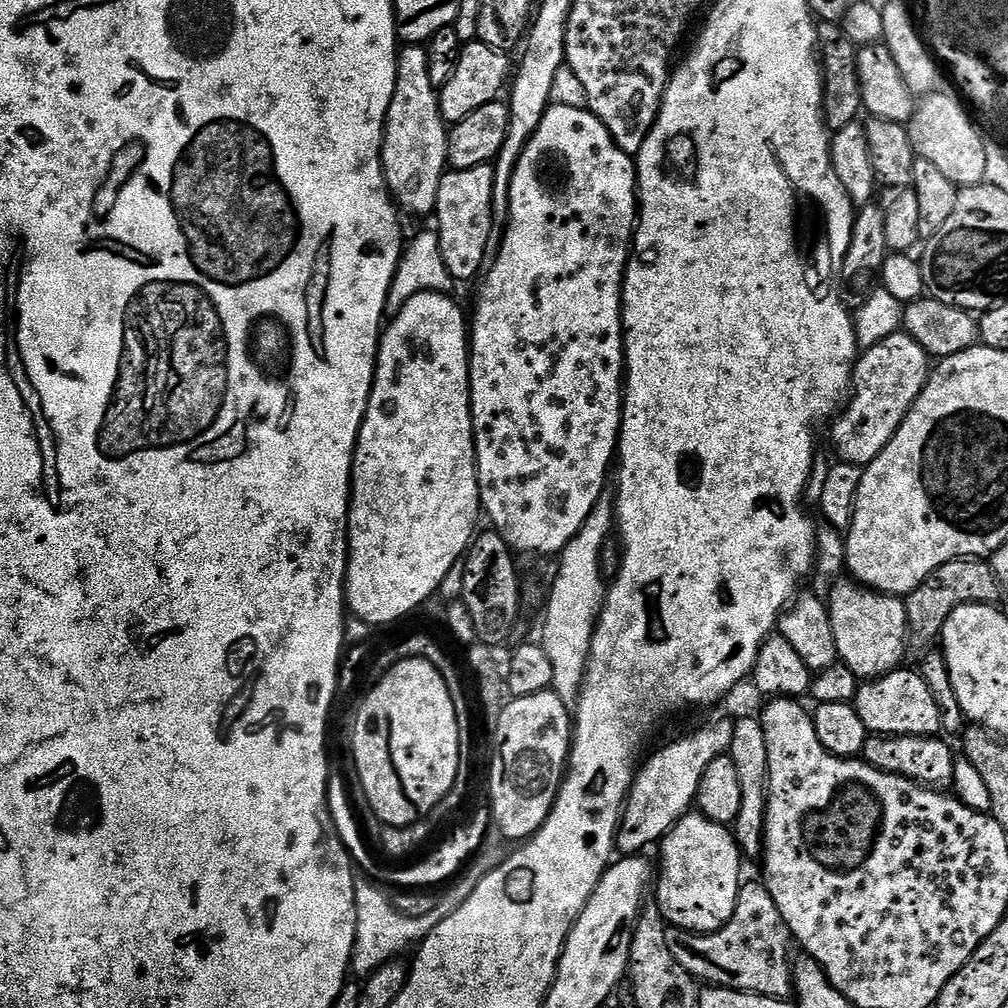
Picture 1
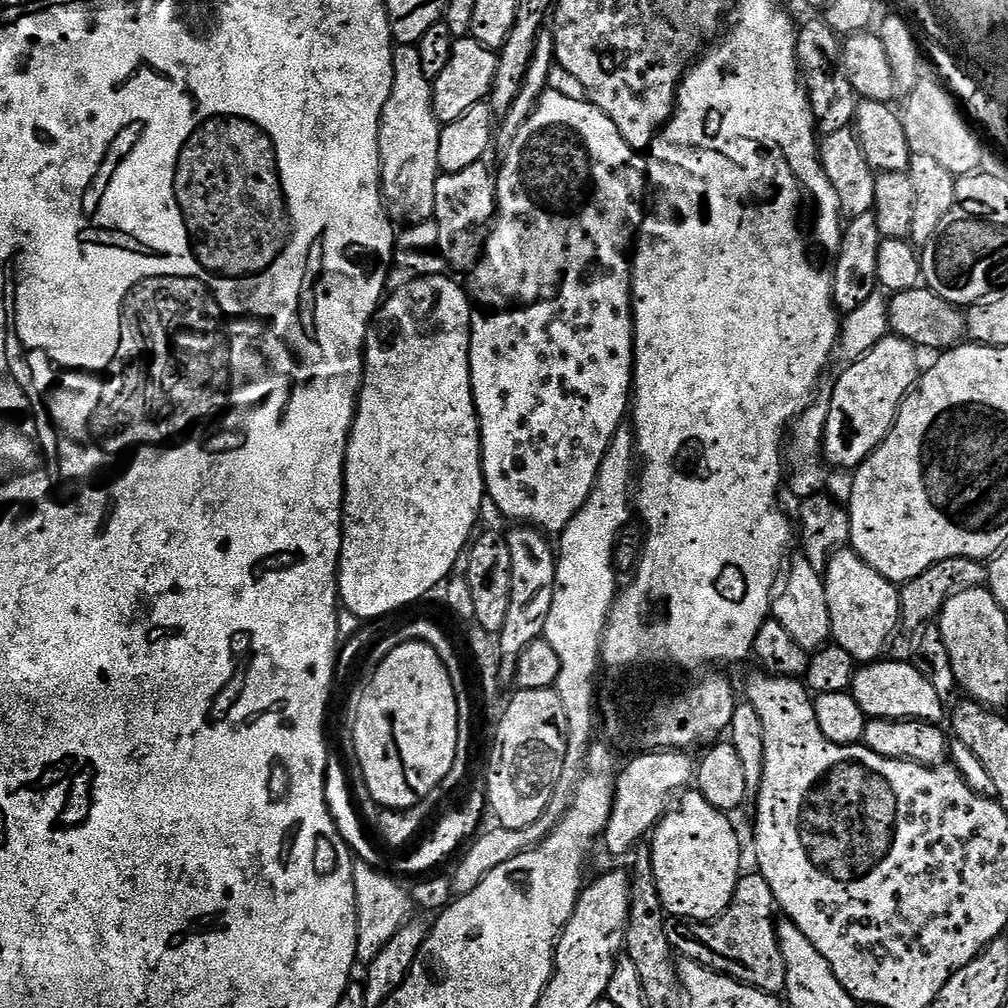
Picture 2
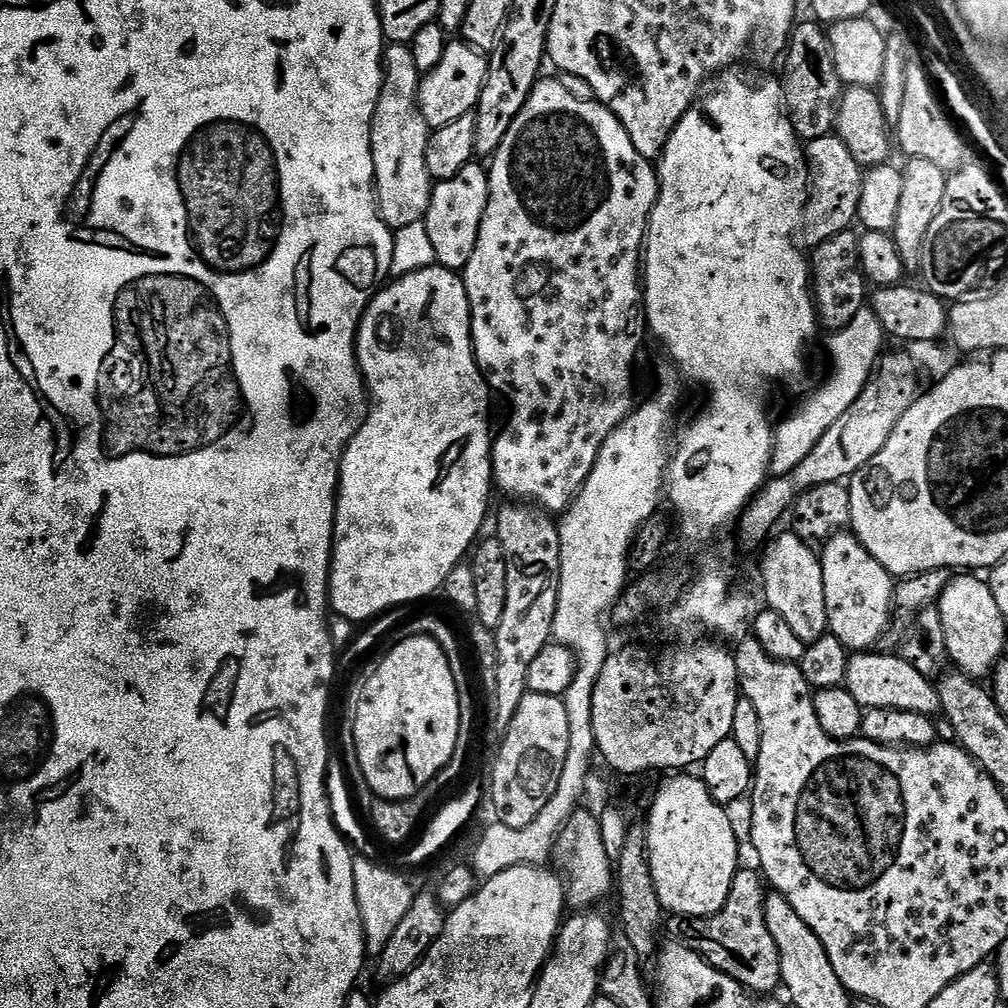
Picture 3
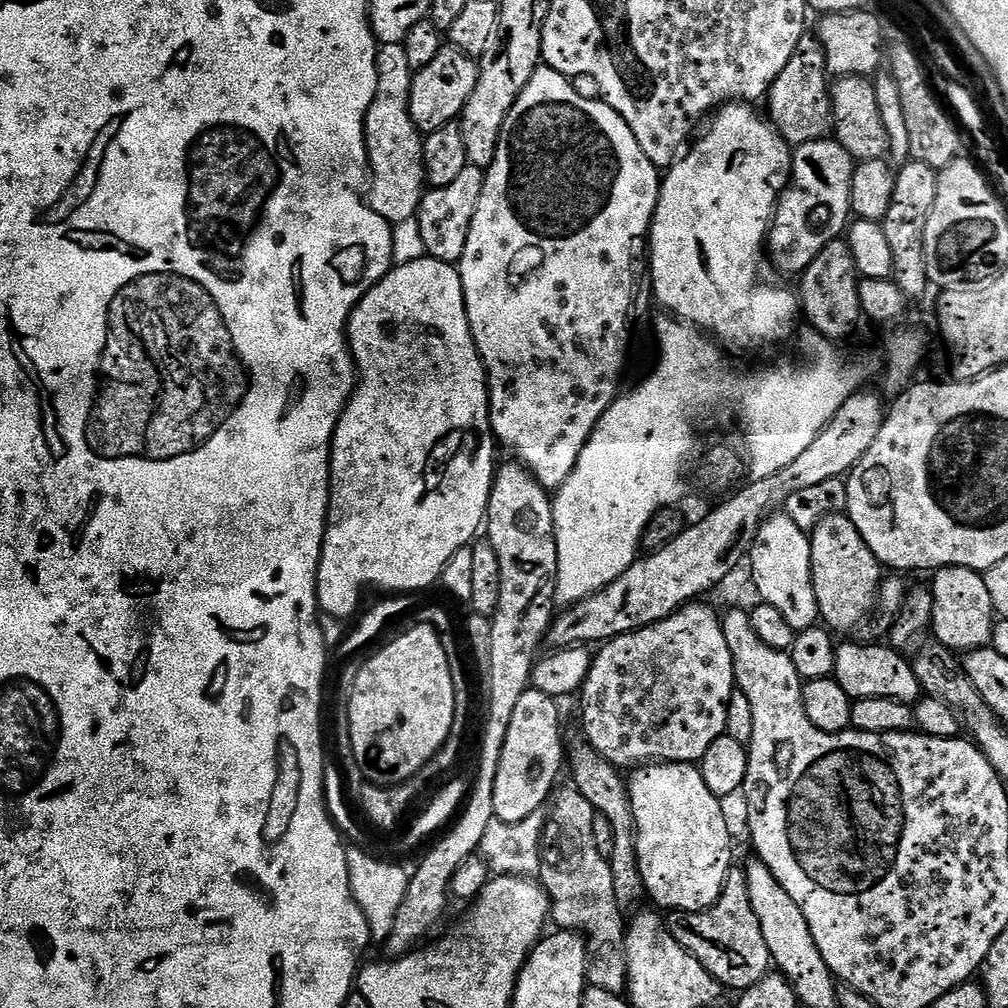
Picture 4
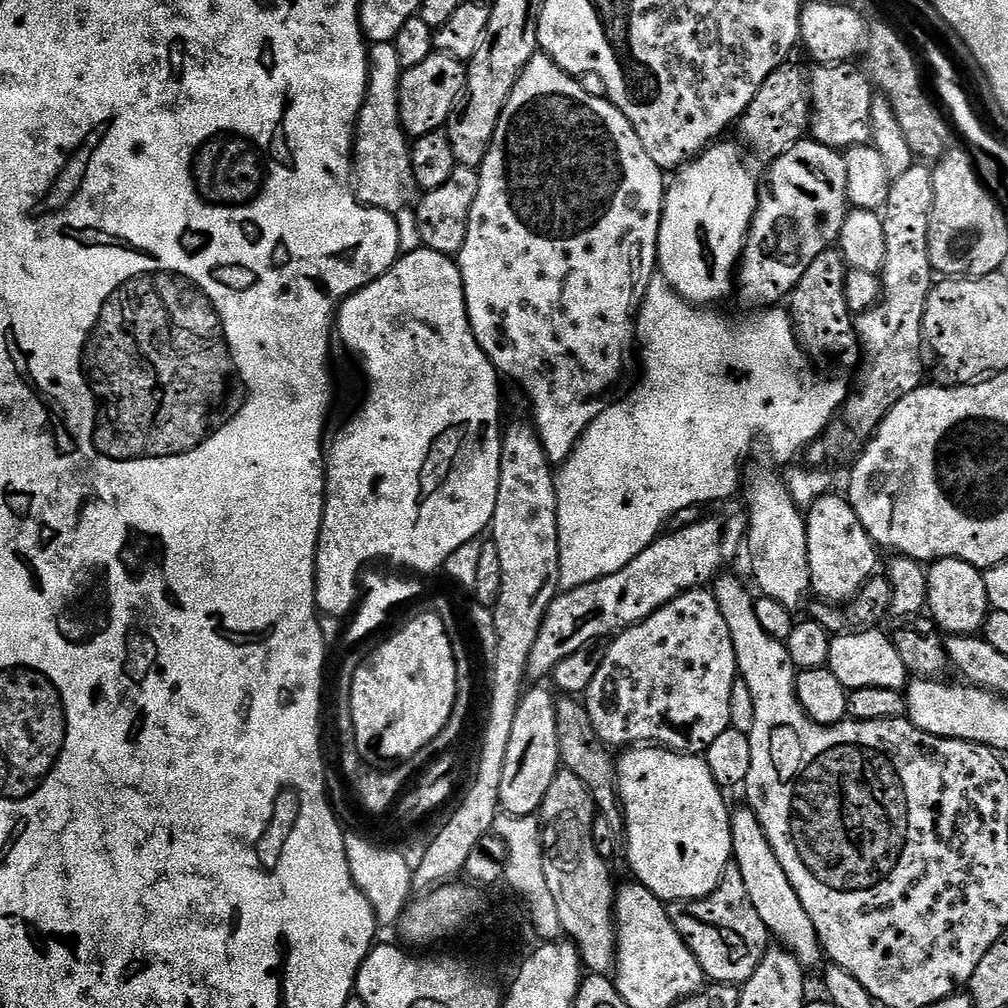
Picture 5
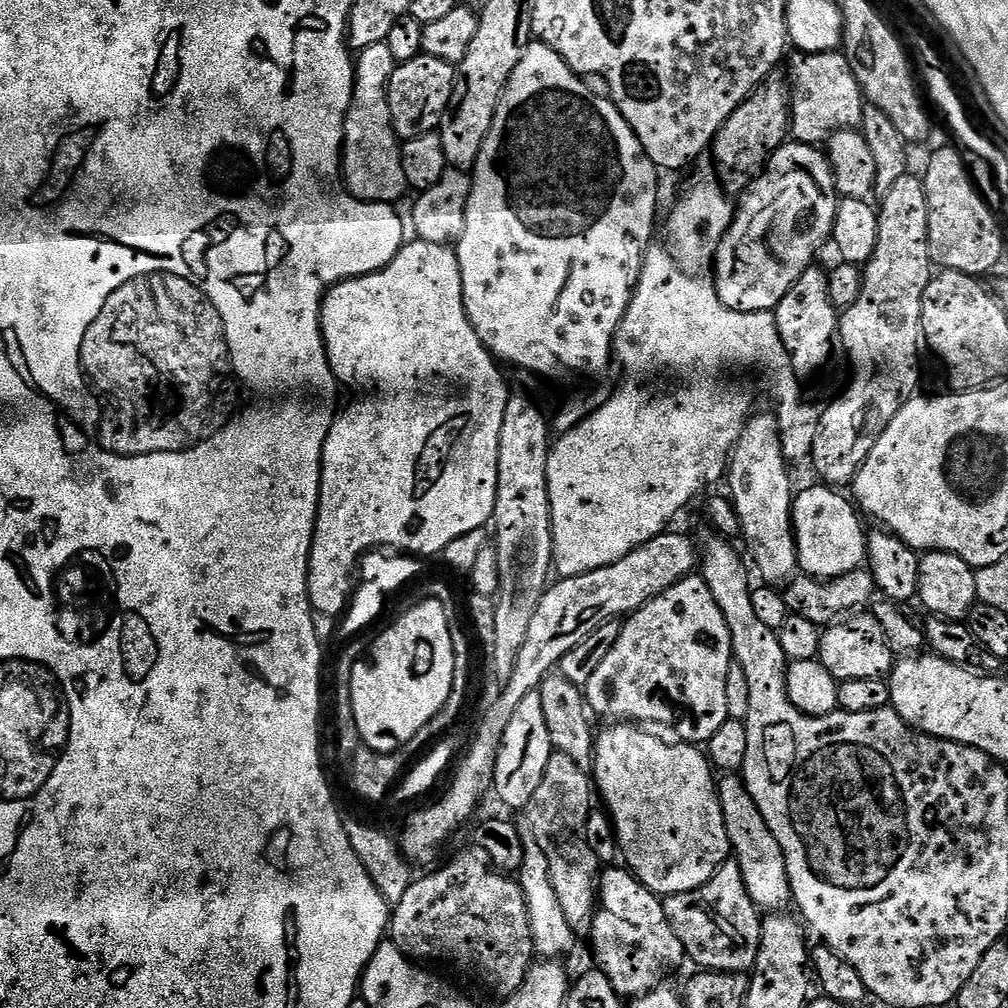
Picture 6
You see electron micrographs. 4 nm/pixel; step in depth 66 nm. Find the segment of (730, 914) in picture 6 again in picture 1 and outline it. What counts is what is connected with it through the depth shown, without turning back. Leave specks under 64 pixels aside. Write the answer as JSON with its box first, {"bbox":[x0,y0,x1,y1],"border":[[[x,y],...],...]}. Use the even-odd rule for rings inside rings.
{"bbox":[666,880,794,1000],"border":[[[757,880],[741,883],[734,914],[726,926],[716,932],[688,932],[685,928],[669,926],[666,943],[674,958],[678,958],[678,962],[682,962],[682,966],[686,966],[686,970],[705,985],[787,1000],[794,992],[792,931],[786,926],[774,898],[770,898],[767,883]]]}

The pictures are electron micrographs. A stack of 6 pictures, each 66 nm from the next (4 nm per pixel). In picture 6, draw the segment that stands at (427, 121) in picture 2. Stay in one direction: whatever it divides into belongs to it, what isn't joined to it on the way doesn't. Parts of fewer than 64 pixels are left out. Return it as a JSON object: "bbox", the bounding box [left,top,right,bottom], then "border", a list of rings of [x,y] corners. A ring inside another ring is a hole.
{"bbox":[342,43,409,204],"border":[[[388,43],[359,49],[355,57],[356,81],[352,91],[352,105],[344,117],[344,151],[342,153],[342,179],[347,191],[358,200],[374,204],[392,204],[405,199],[409,191],[406,173],[402,170],[402,141],[396,135],[388,87],[398,61],[390,52]]]}

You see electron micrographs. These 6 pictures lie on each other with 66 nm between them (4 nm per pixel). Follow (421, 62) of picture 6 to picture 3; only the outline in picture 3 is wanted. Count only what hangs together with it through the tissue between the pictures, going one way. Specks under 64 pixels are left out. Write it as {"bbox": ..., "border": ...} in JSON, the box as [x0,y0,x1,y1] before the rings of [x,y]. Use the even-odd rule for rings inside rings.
{"bbox":[418,38,488,129],"border":[[[462,38],[449,39],[446,51],[434,70],[423,73],[418,90],[418,106],[422,110],[422,118],[426,118],[429,129],[450,126],[450,122],[469,115],[475,109],[478,98],[482,94],[482,86],[488,73],[488,56],[472,48]]]}

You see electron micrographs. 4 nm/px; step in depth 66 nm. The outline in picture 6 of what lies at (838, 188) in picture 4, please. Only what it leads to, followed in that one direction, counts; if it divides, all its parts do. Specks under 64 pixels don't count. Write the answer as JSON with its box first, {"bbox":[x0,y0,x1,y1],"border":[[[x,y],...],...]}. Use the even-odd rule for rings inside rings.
{"bbox":[716,142,838,312],"border":[[[785,142],[744,190],[740,204],[738,200],[735,205],[732,224],[716,251],[716,293],[726,306],[730,306],[730,310],[772,312],[778,302],[786,298],[786,290],[790,290],[790,286],[794,286],[794,282],[802,278],[807,268],[817,263],[816,255],[819,254],[820,247],[832,240],[838,203],[836,178],[827,155],[817,145]]]}

